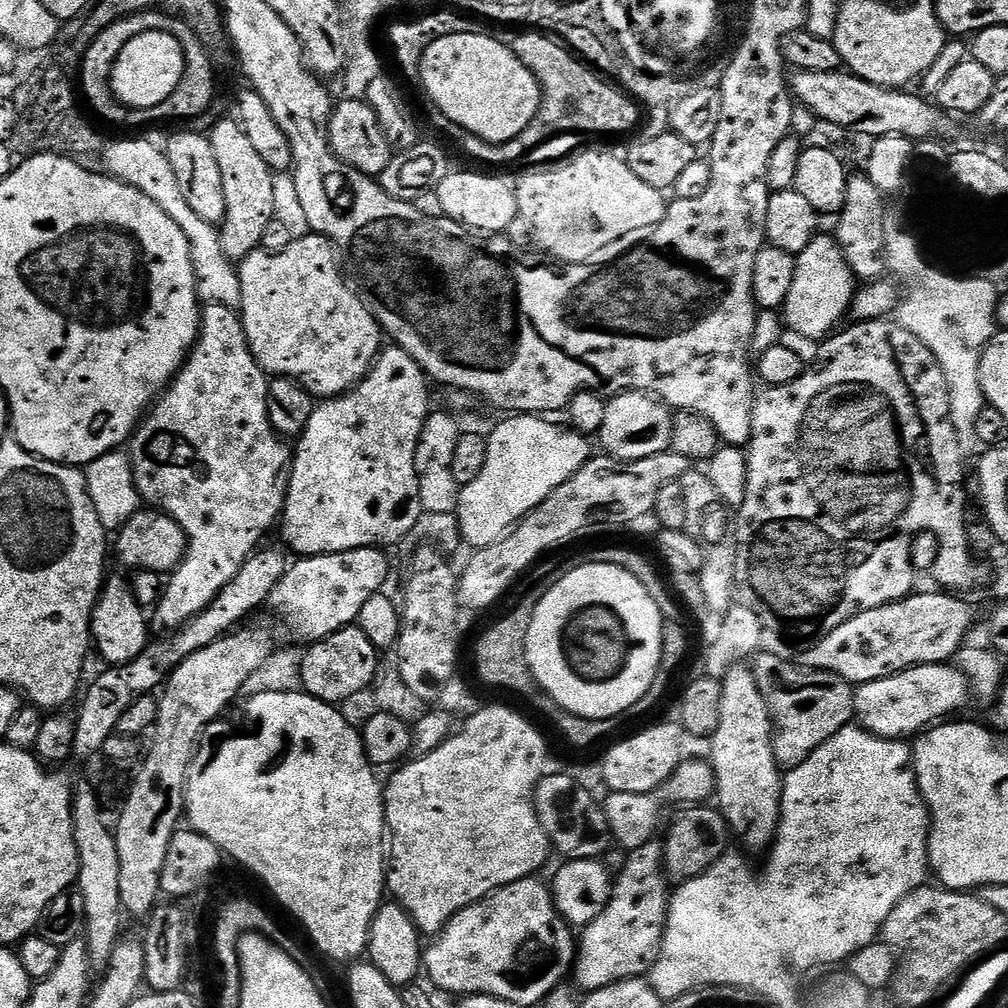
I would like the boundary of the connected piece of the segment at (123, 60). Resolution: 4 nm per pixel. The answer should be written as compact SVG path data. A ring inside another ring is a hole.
M137 32L134 38L130 38L125 44L119 45L116 61L112 64L112 95L118 101L121 100L125 109L153 108L159 104L165 104L169 99L177 95L184 78L184 54L186 48L174 38L170 32Z

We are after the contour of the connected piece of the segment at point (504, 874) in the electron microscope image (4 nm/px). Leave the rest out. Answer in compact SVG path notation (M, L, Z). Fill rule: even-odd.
M492 704L489 708L488 705L482 706L477 713L469 715L464 721L466 721L465 724L461 728L459 725L458 730L453 731L452 735L447 740L443 740L434 751L419 758L409 759L407 763L400 766L405 768L397 767L392 781L389 784L387 781L384 788L384 818L387 831L390 833L390 867L386 872L386 888L391 895L392 892L396 895L393 896L395 903L405 908L410 918L414 918L421 934L428 938L435 937L436 933L441 932L450 922L450 918L454 918L454 914L458 914L462 909L478 903L486 896L491 896L493 892L508 884L535 877L539 873L536 871L547 862L548 852L550 853L546 830L543 829L533 804L536 787L544 777L543 764L550 757L543 734L522 713L515 712L512 708L503 708L500 704Z

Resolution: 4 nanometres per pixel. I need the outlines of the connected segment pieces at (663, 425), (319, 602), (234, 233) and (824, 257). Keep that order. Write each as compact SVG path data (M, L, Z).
M622 392L613 395L606 406L606 419L598 433L604 443L603 451L615 460L641 460L659 452L667 452L672 447L672 418L674 412L663 400L647 392Z
M379 547L359 548L297 559L274 586L267 607L273 608L288 623L293 641L325 640L330 634L355 625L366 600L385 587L388 560L380 552L383 551Z
M235 119L220 120L210 131L210 139L214 146L214 158L218 158L218 170L222 170L222 188L226 190L226 214L223 224L219 225L222 250L231 262L239 262L251 252L257 251L262 245L262 234L266 234L266 226L277 215L276 212L276 184L272 169L266 166L258 150L254 150L254 145L250 143L250 138L246 138L244 128Z
M818 234L796 256L794 282L790 282L790 294L786 294L782 319L798 335L823 341L837 327L835 324L849 315L853 295L854 277L839 244L831 235Z

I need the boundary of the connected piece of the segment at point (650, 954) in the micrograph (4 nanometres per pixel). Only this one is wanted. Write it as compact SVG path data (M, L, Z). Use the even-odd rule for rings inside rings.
M653 838L646 844L633 847L629 852L632 853L629 854L628 861L624 864L624 869L622 869L620 873L618 871L615 873L610 902L602 910L602 914L598 914L598 918L594 918L594 922L587 924L578 936L578 947L574 961L574 977L576 976L574 984L575 987L584 994L597 992L599 988L605 988L611 984L617 984L620 980L631 980L639 977L641 974L647 973L649 969L651 969L654 961L660 957L660 943L664 941L664 927L668 921L668 902L670 899L670 887L668 888L670 880L664 870L664 849L659 839Z

